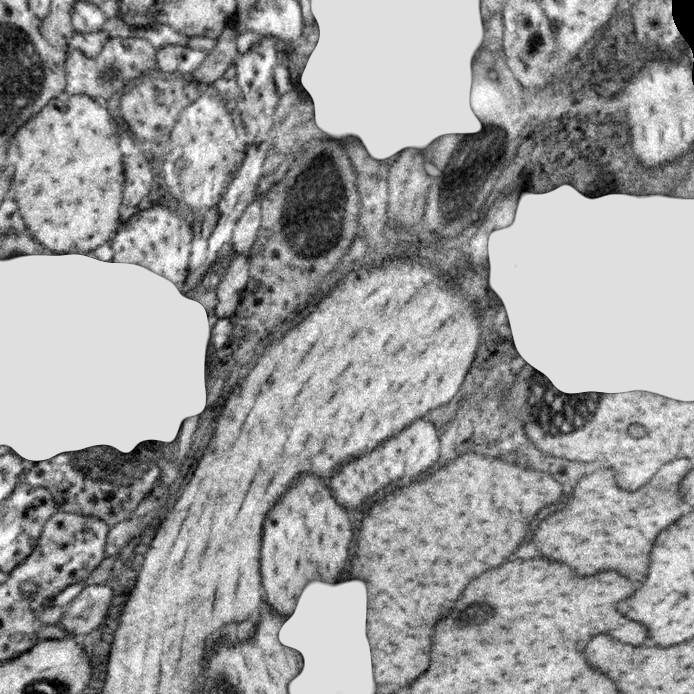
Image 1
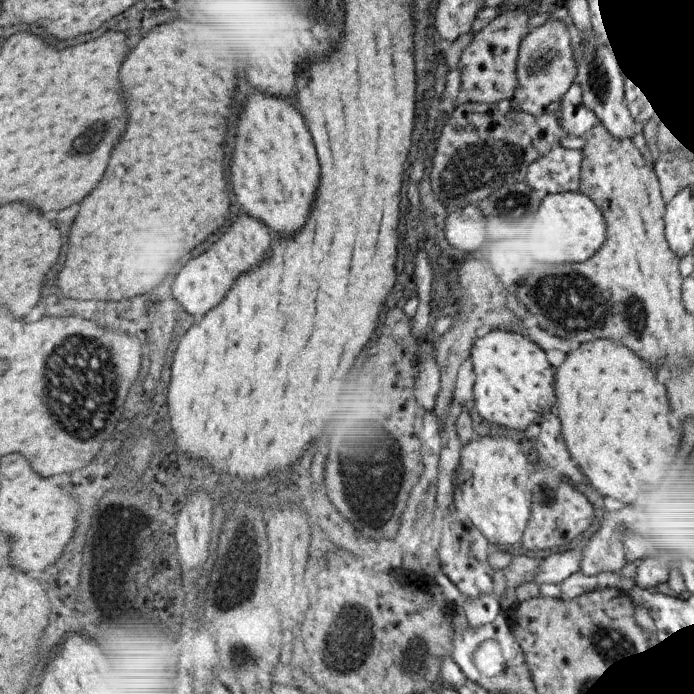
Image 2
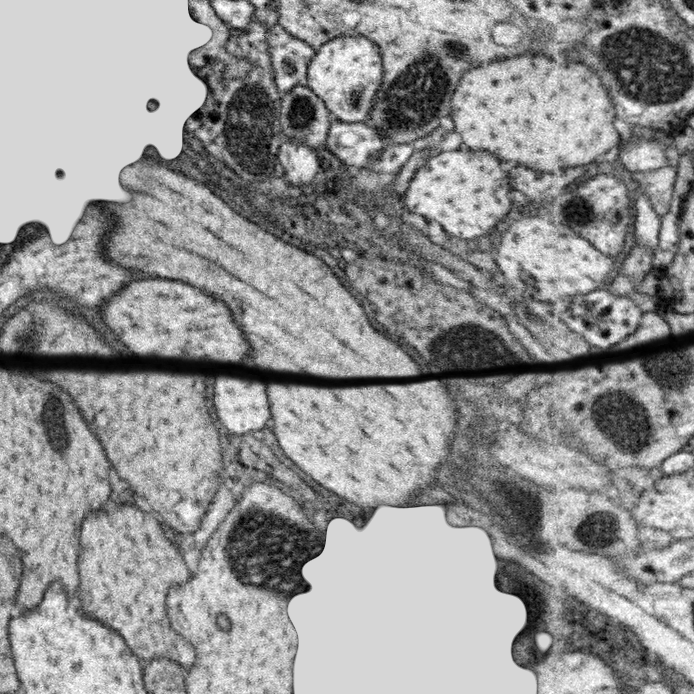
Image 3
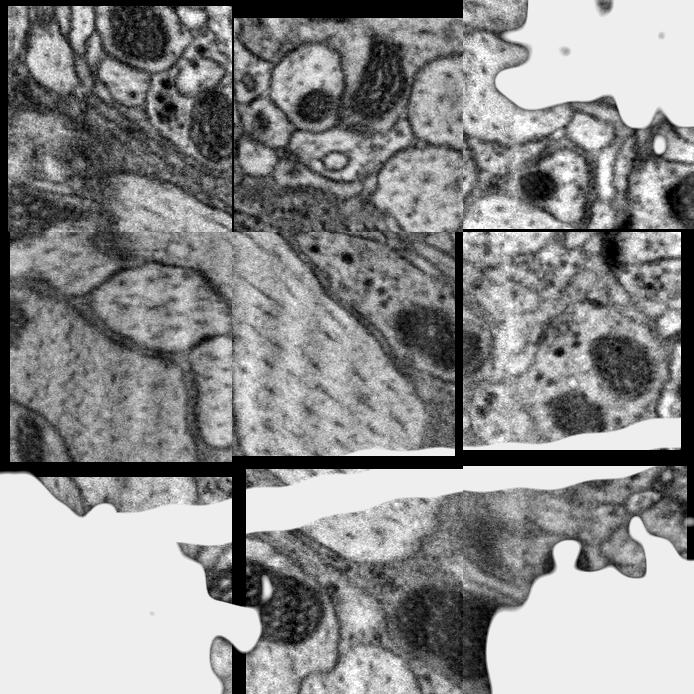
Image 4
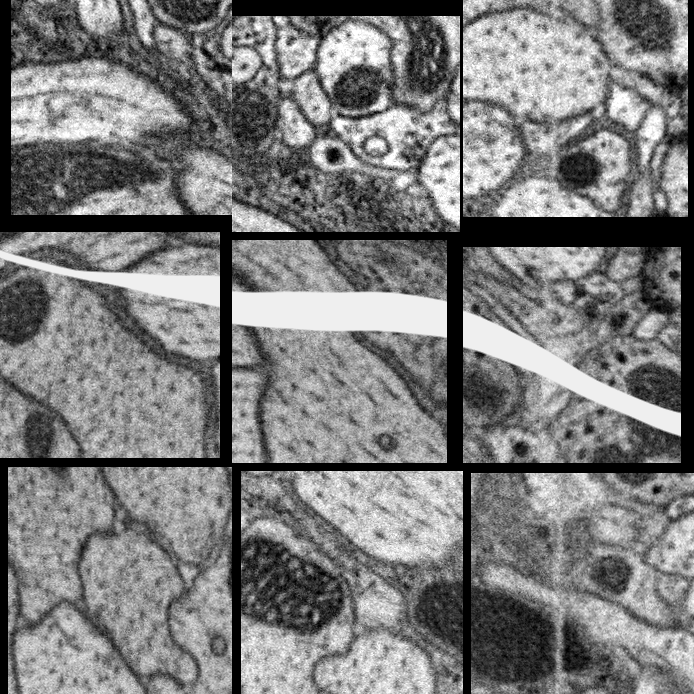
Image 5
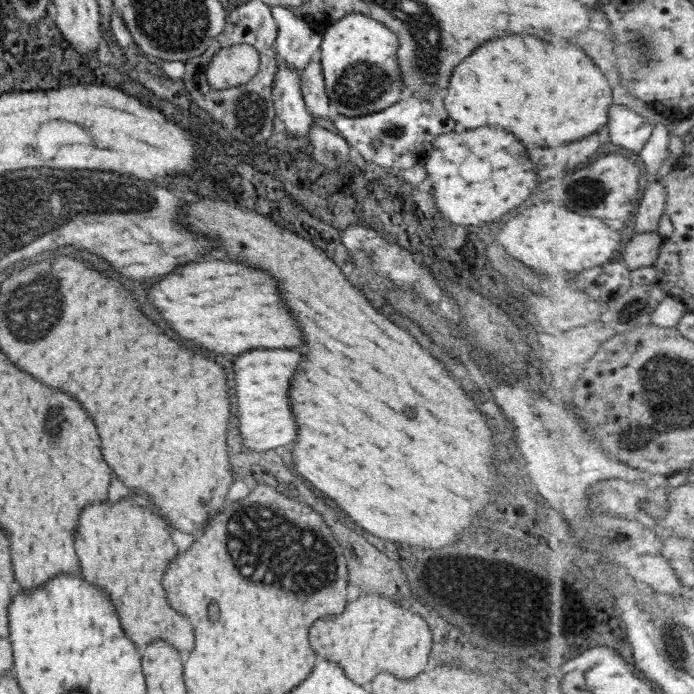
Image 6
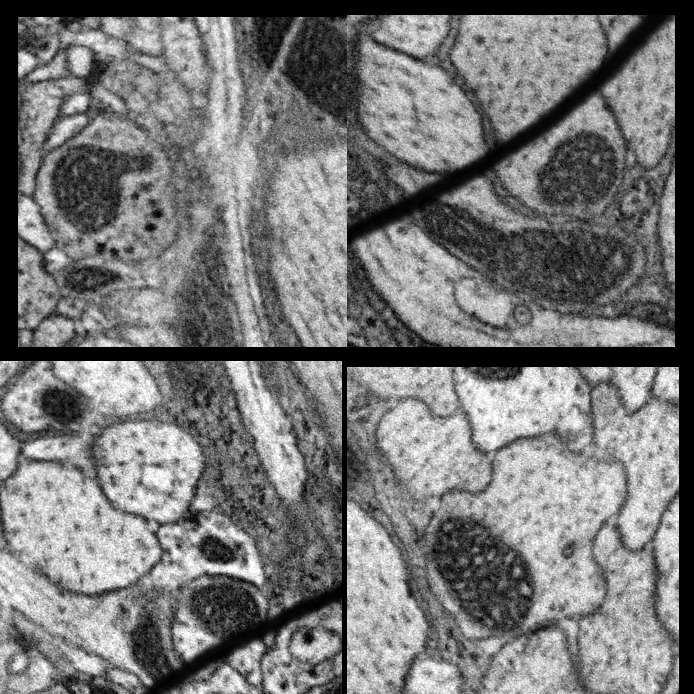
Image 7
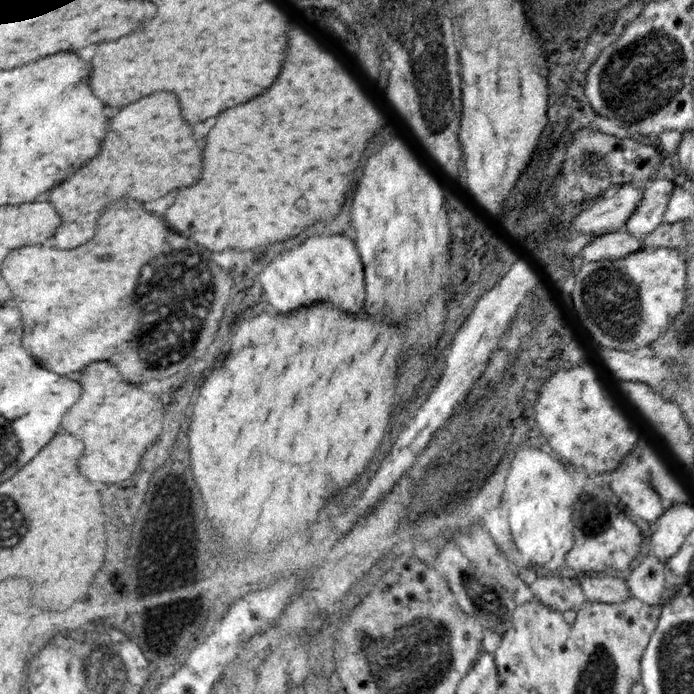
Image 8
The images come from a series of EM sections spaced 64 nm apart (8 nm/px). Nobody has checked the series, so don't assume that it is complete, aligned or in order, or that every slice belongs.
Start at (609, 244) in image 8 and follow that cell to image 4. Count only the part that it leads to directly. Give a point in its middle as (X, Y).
(262, 119)

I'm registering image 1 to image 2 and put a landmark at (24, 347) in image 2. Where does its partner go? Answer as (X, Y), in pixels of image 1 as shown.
(599, 443)

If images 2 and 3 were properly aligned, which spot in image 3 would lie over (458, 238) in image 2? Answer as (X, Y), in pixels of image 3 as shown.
(306, 183)

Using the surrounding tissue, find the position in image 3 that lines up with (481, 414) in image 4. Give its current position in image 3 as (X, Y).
(528, 417)

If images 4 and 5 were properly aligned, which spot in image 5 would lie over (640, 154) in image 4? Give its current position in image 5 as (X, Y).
(678, 137)

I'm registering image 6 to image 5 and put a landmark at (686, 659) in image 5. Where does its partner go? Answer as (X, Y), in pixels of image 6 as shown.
(684, 619)

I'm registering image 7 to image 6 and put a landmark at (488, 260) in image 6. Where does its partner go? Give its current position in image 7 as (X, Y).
(181, 386)

